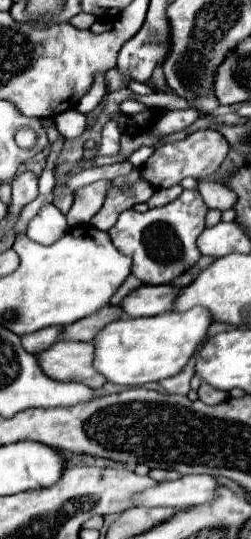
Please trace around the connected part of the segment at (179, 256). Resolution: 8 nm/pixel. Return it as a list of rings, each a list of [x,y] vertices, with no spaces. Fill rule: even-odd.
[[[183,190],[183,194],[161,208],[151,208],[147,212],[125,210],[117,224],[109,230],[115,248],[133,258],[133,274],[145,284],[169,284],[173,278],[189,270],[199,258],[197,236],[205,230],[207,206],[199,192]]]

